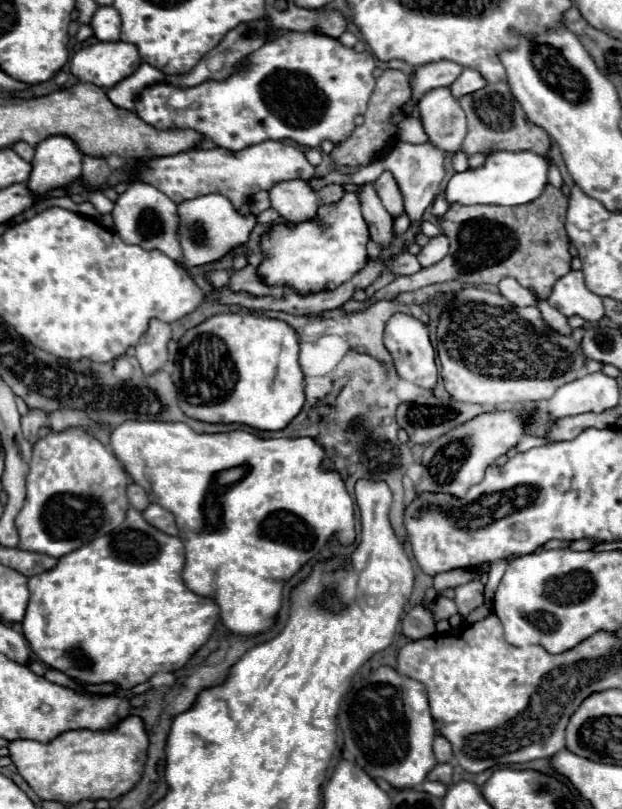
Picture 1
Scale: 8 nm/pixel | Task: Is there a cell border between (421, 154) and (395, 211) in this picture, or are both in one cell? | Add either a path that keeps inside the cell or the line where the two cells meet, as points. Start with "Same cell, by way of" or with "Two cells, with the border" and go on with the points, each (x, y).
Two cells, with the border (377, 176), (385, 171), (390, 171), (393, 174), (403, 194), (406, 214)

